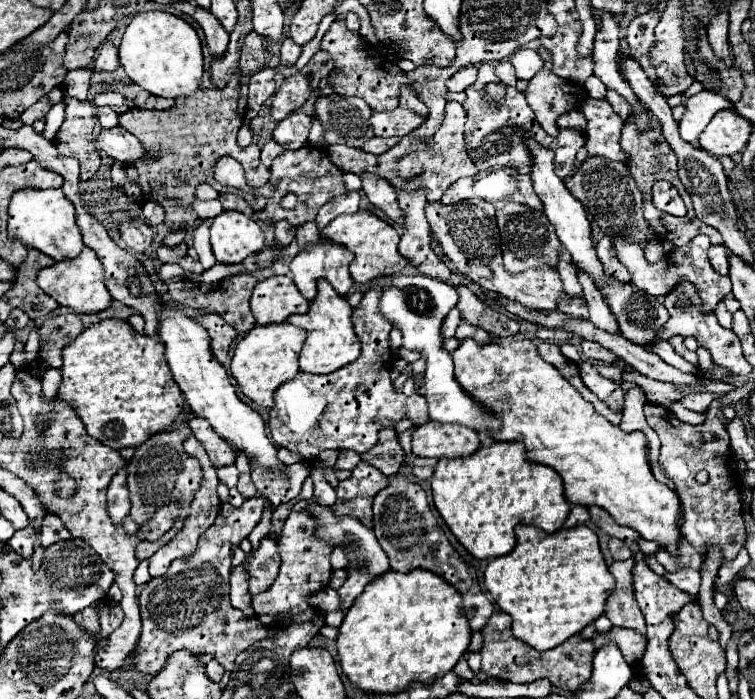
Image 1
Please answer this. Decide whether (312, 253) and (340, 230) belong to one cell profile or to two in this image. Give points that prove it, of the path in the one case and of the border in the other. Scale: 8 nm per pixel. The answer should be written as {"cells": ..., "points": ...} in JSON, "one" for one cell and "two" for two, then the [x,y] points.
{"cells":"two","points":[[320,237],[329,239],[332,243],[343,245],[354,254],[353,261],[349,266],[354,282]]}

